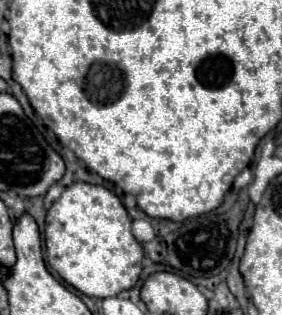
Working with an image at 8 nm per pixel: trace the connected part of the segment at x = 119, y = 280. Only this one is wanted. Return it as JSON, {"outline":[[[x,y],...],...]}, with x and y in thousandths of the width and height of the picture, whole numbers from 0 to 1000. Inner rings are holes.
{"outline":[[[270,575],[234,594],[206,638],[163,676],[163,810],[177,848],[262,917],[312,943],[404,943],[426,924],[468,917],[489,898],[504,860],[511,797],[504,778],[468,746],[468,695],[440,663],[433,638],[369,587],[319,587],[298,575]]]}

